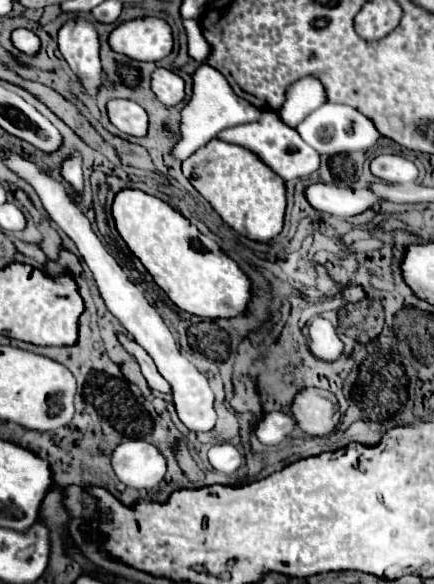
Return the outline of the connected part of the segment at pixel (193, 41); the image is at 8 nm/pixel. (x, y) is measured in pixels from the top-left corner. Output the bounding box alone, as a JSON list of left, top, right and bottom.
[186,29,210,63]

